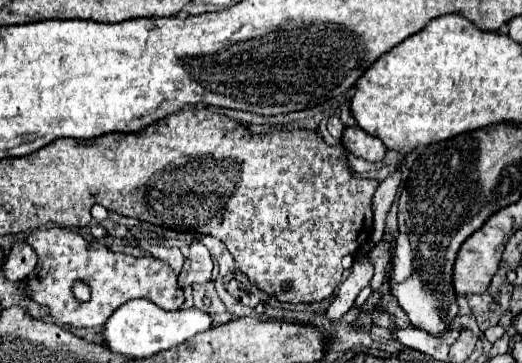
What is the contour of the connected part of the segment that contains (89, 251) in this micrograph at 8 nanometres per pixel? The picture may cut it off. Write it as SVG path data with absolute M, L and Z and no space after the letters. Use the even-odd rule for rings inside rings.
M52 226L48 230L34 230L26 242L38 254L36 276L18 282L18 290L24 292L38 306L46 306L50 316L58 322L86 328L104 324L124 302L146 298L164 310L178 310L184 304L184 290L178 286L178 276L172 268L156 258L134 258L130 254L118 254L106 248L98 240L90 240L74 230ZM74 280L84 280L92 288L90 302L76 302L70 286Z

